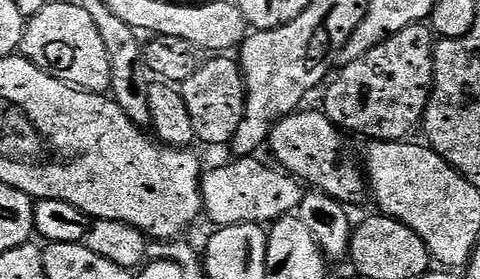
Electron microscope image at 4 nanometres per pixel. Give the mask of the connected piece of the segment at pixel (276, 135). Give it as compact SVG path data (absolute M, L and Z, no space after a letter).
M323 111L304 112L291 113L289 117L283 117L272 126L267 134L268 149L273 157L271 160L283 172L291 173L297 181L311 187L315 192L325 193L336 201L355 207L363 199L364 193L366 197L365 170L352 162L351 155L344 150L345 134L337 129Z

